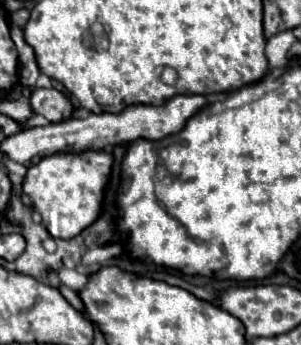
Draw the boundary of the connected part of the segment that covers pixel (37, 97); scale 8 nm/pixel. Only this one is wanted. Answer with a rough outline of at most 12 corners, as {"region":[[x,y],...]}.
{"region":[[33,87],[29,105],[51,123],[69,119],[73,103],[53,87]]}

